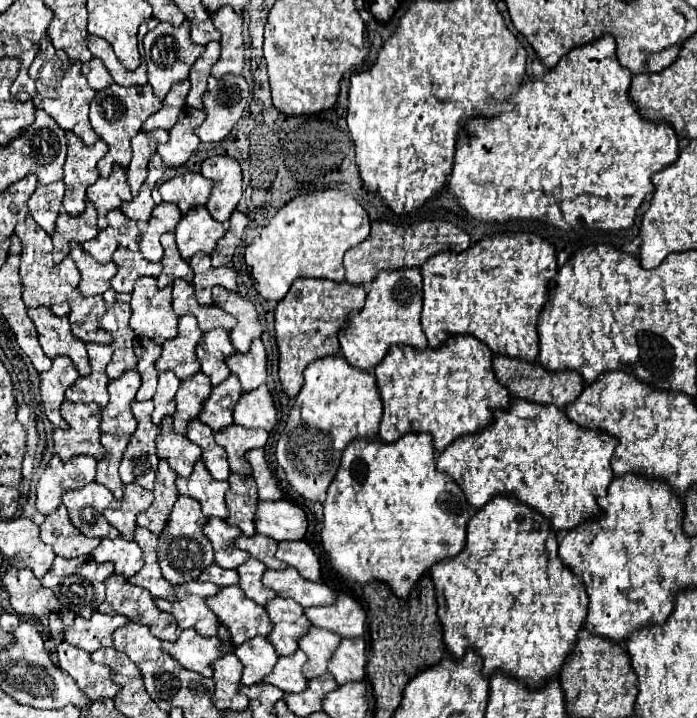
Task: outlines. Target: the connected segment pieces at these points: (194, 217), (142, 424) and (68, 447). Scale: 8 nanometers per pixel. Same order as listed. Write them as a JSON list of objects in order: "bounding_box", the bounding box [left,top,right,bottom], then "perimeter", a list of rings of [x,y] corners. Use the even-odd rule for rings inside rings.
[{"bounding_box":[176,205,226,261],"perimeter":[[[202,205],[192,207],[176,225],[176,243],[180,255],[188,261],[196,251],[212,253],[216,241],[226,233],[226,227],[212,219],[208,209]]]},{"bounding_box":[120,401,160,489],"perimeter":[[[132,401],[132,413],[138,421],[138,429],[130,437],[130,443],[122,455],[120,463],[120,477],[124,483],[136,483],[144,489],[154,487],[156,477],[156,445],[154,439],[160,433],[160,427],[152,423],[150,413],[154,405],[152,401]]]},{"bounding_box":[54,401,104,461],"perimeter":[[[64,401],[60,407],[68,429],[54,429],[54,449],[60,459],[68,461],[74,455],[92,455],[100,459],[104,447],[100,445],[100,407],[96,403]]]}]

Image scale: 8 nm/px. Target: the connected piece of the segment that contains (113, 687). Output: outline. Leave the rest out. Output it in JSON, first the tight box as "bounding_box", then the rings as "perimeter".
{"bounding_box":[48,613,118,701],"perimeter":[[[52,613],[48,619],[50,619],[50,633],[56,643],[58,667],[74,677],[78,689],[90,701],[102,699],[102,697],[114,697],[118,691],[118,685],[112,681],[110,669],[106,665],[92,663],[90,655],[86,651],[80,651],[64,641],[64,637],[62,637],[64,623],[60,621],[60,617],[56,613]]]}

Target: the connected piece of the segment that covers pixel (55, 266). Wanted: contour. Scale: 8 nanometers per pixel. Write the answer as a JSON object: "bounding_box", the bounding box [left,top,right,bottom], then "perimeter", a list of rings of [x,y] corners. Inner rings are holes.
{"bounding_box":[16,215,80,317],"perimeter":[[[28,215],[22,223],[16,225],[16,235],[22,243],[22,263],[20,263],[20,283],[22,283],[22,299],[26,307],[50,307],[58,316],[68,317],[70,313],[70,297],[79,290],[80,271],[72,257],[66,257],[62,263],[52,259],[52,239],[50,235]]]}

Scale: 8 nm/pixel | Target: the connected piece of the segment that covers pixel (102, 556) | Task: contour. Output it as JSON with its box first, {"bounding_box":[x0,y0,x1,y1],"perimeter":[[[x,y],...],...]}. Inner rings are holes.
{"bounding_box":[92,537,144,577],"perimeter":[[[104,537],[100,545],[94,549],[92,557],[96,563],[106,563],[106,561],[114,563],[116,573],[124,577],[132,577],[132,573],[136,573],[144,563],[142,549],[134,541],[124,541],[122,537],[116,539]]]}

